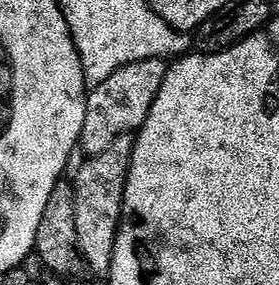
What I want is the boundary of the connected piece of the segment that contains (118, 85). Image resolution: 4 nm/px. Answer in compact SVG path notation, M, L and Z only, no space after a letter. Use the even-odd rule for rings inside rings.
M149 59L124 65L124 69L116 69L116 73L108 77L108 81L97 84L86 97L84 129L80 140L81 150L86 150L87 156L99 155L104 153L104 149L108 149L108 145L112 145L116 136L141 131L160 93L160 85L164 85L167 70L167 60Z

